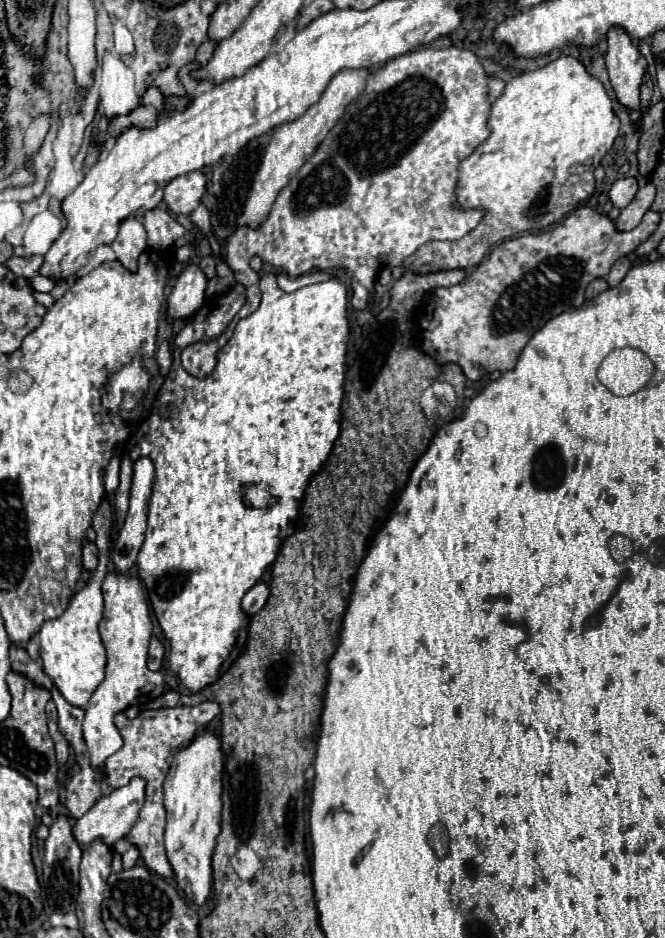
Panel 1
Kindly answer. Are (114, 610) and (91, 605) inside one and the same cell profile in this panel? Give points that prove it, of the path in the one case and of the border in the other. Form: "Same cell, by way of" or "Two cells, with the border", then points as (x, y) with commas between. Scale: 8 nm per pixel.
Two cells, with the border (97, 688), (105, 679), (106, 648), (101, 640), (99, 624), (103, 619), (104, 612), (102, 583), (105, 576), (109, 573)

